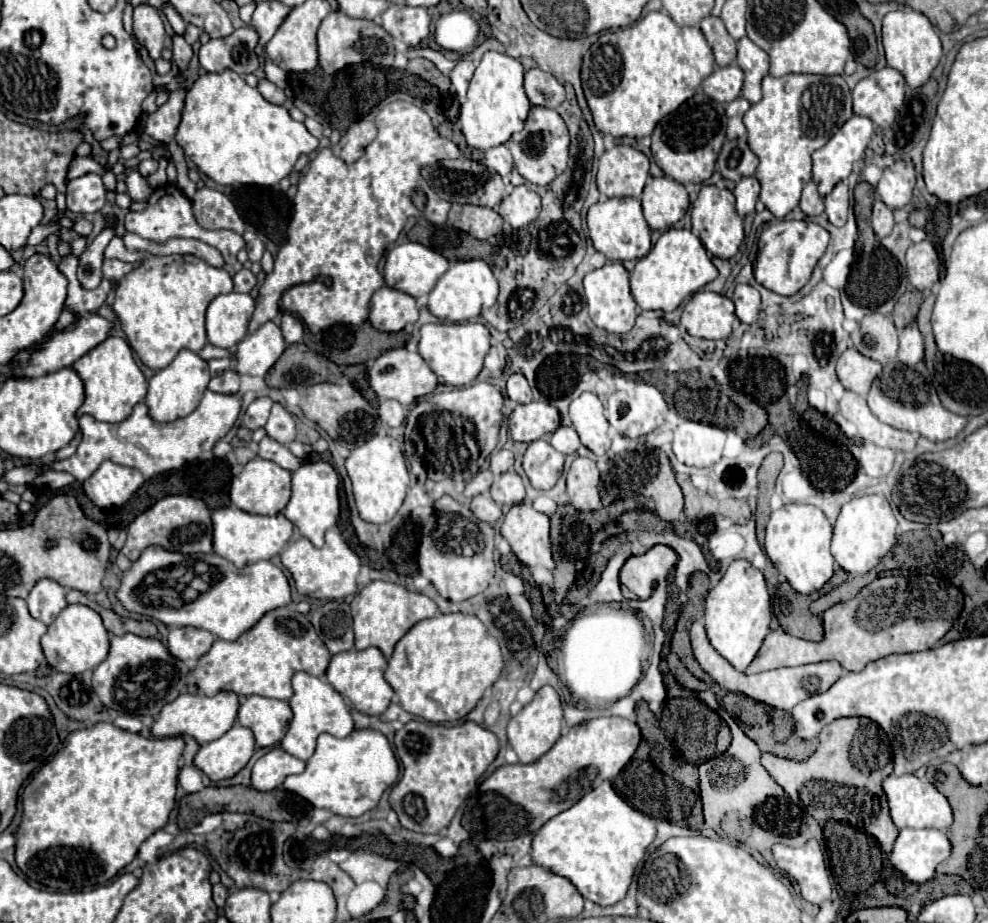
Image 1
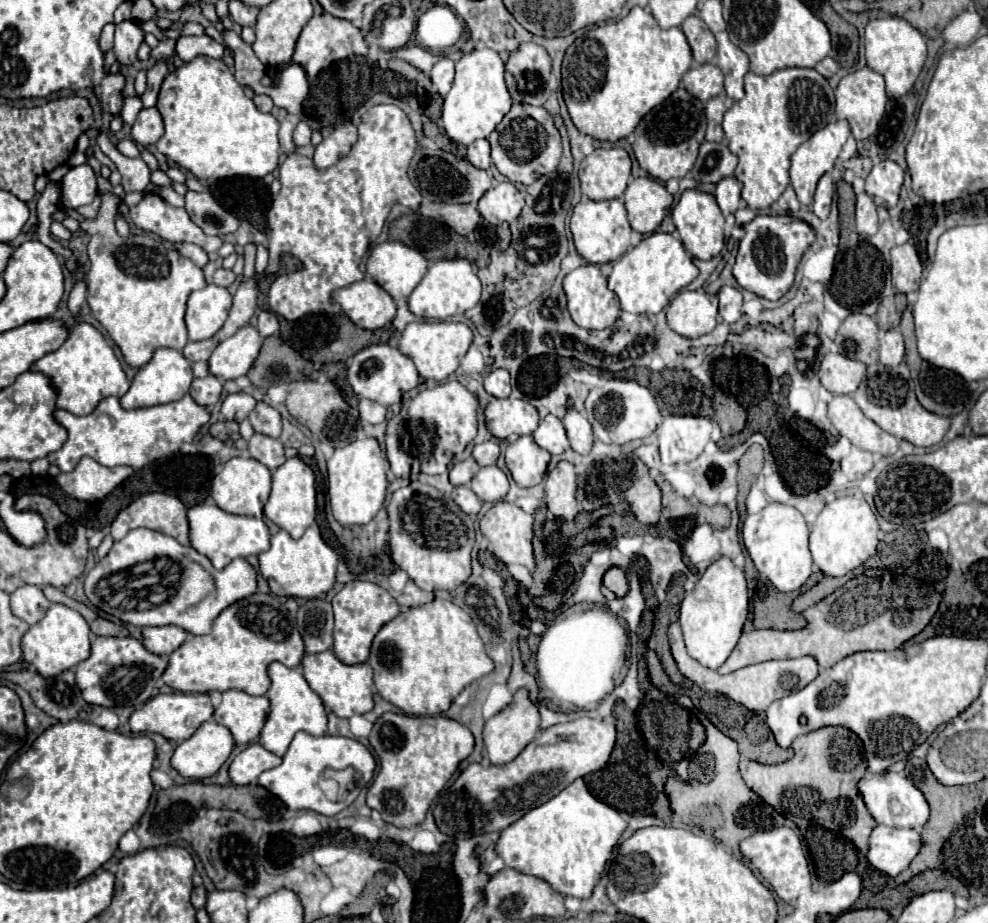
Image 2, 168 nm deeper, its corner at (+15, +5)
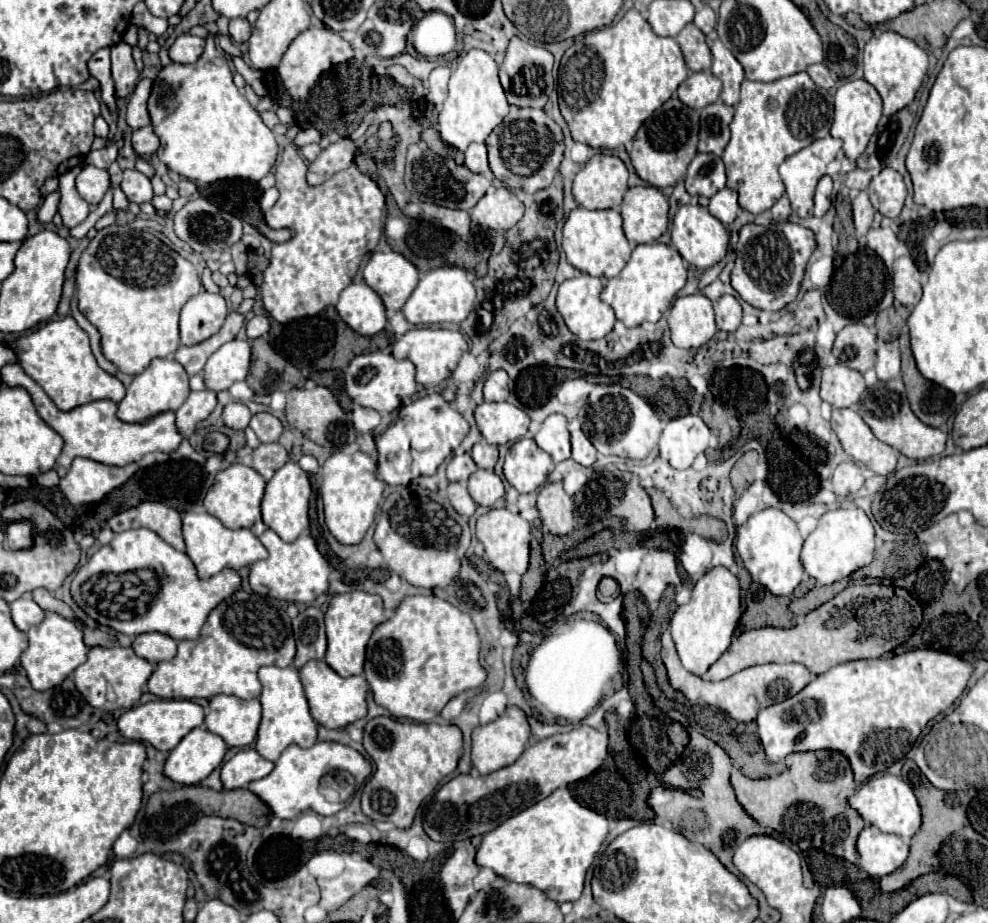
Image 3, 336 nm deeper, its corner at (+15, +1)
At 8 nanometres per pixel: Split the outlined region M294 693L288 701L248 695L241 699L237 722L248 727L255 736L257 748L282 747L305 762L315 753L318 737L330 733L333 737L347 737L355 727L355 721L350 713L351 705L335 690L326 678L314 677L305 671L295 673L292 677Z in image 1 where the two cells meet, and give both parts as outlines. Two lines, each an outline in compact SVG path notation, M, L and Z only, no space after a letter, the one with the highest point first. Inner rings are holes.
M305 671L295 673L292 677L294 693L288 700L292 711L292 719L284 733L280 747L305 762L315 753L318 737L323 733L330 733L333 737L347 737L355 727L355 721L350 713L351 705L335 690L326 678L314 677Z
M248 695L241 699L237 722L255 736L257 748L280 746L292 719L288 701Z

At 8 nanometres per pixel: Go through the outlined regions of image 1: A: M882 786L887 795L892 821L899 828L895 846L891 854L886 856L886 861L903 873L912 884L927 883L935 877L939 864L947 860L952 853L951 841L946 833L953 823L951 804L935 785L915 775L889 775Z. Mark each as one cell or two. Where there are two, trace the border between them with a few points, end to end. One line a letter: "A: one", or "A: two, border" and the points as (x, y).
A: two, border (945, 830), (939, 828), (903, 828), (900, 833)

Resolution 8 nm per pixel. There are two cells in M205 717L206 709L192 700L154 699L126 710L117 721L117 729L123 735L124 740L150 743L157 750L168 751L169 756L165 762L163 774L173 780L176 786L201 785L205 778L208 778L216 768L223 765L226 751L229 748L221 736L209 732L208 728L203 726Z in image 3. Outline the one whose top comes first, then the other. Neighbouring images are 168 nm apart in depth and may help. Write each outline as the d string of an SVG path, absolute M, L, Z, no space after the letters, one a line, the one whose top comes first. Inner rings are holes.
M154 699L126 710L117 721L117 729L124 740L150 743L157 750L170 753L188 732L204 725L205 717L206 709L192 700Z
M197 726L188 732L184 738L171 750L164 765L163 774L176 784L201 785L201 782L224 763L227 747L226 742L218 734L209 732L204 726Z

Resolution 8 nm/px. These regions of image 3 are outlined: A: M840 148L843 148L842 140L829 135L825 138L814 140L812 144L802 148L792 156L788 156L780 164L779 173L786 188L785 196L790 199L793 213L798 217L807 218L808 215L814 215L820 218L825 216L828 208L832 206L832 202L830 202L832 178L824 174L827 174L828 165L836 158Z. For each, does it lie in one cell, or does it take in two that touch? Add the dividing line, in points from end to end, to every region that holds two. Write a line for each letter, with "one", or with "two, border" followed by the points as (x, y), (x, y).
A: two, border (825, 175), (817, 182), (814, 188), (811, 214)

